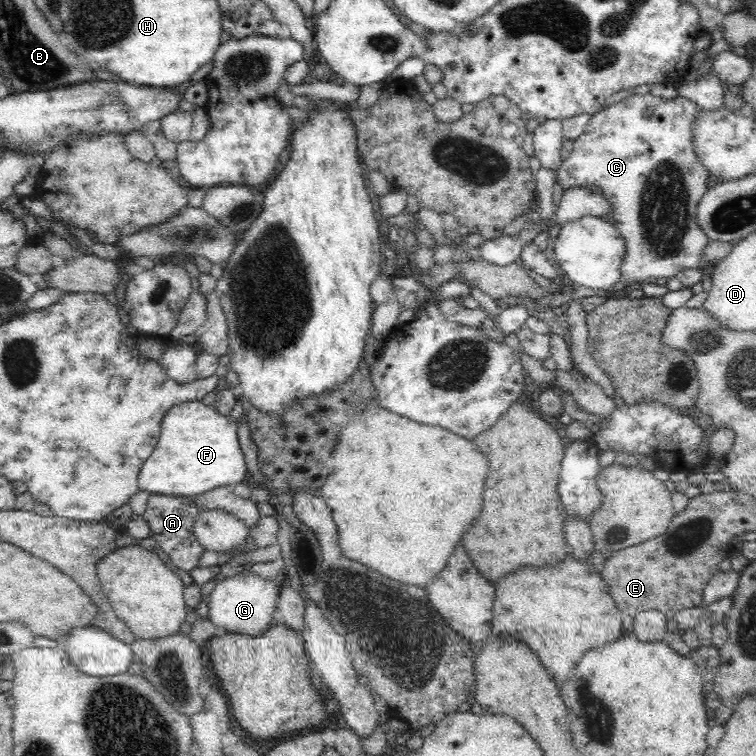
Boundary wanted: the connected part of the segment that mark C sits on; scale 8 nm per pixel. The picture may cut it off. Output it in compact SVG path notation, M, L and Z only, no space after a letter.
M635 93L630 98L625 98L620 102L605 105L602 110L598 110L596 114L590 115L590 120L584 128L584 132L578 135L578 138L573 140L572 154L568 156L561 164L560 172L558 173L558 181L564 187L564 190L573 187L588 187L594 185L602 190L602 197L610 203L610 218L614 228L618 234L624 239L624 258L620 262L620 282L622 284L646 283L646 282L664 282L672 277L678 276L683 270L696 269L702 261L702 253L706 245L709 243L709 238L702 231L700 223L698 223L697 206L702 196L710 190L707 185L710 173L706 171L706 167L702 165L702 161L696 157L695 146L693 145L693 124L697 116L704 111L698 104L680 96L674 98L662 98L647 94Z

